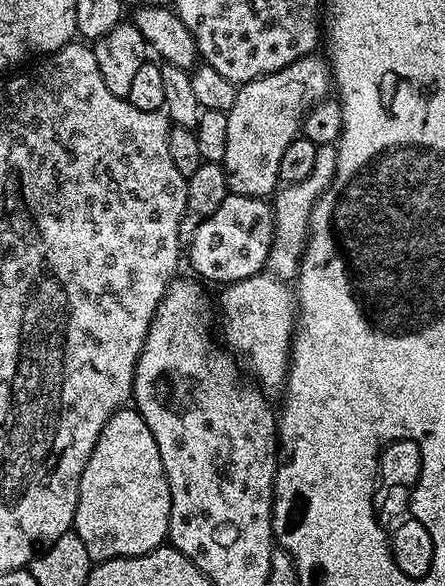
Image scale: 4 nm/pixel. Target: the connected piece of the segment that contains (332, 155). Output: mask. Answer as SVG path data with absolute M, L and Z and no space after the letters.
M318 146L315 156L315 168L311 168L311 176L307 180L299 180L299 184L282 185L272 199L273 239L267 263L268 273L282 280L296 279L297 270L301 267L301 256L305 253L305 242L310 236L309 217L313 206L323 196L323 192L331 184L337 167L337 147Z

